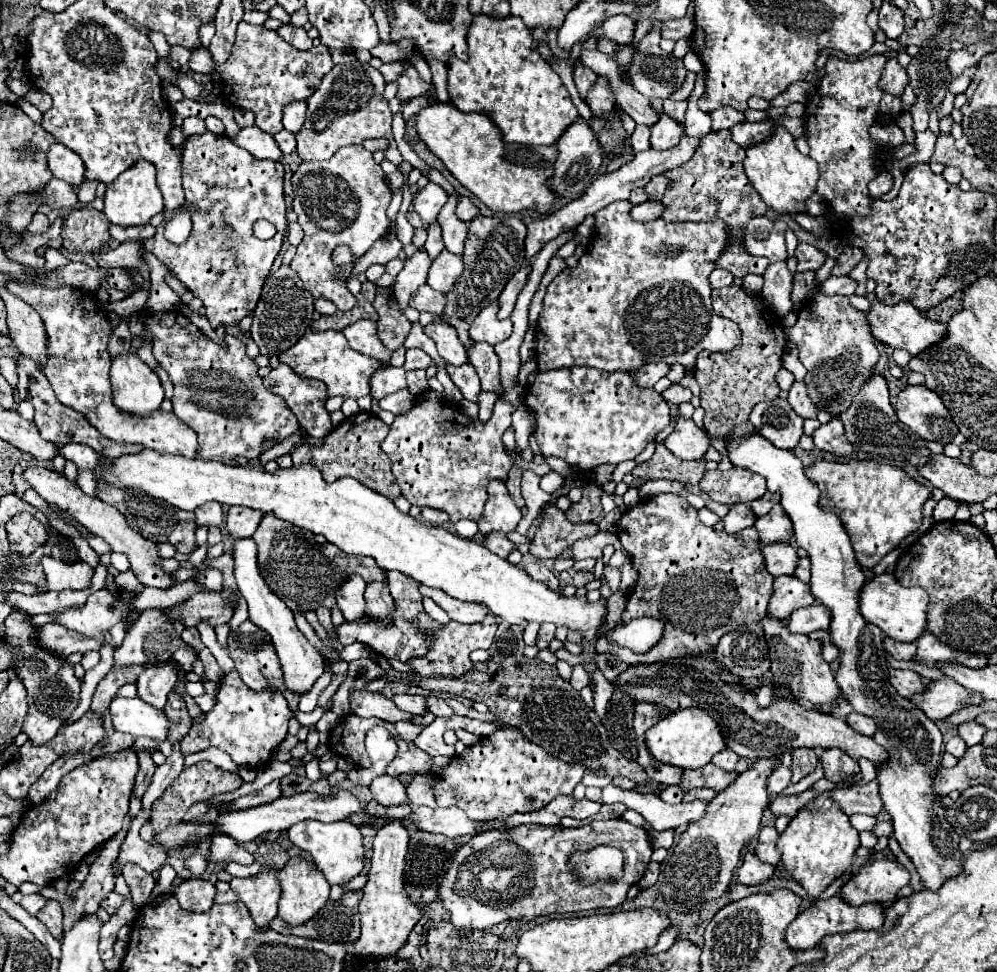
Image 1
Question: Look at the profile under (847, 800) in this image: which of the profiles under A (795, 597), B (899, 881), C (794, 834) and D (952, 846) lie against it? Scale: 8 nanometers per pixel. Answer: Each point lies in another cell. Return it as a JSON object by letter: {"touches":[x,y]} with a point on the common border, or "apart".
{"A":"apart","B":"apart","C":{"touches":[838,804]},"D":{"touches":[879,793]}}

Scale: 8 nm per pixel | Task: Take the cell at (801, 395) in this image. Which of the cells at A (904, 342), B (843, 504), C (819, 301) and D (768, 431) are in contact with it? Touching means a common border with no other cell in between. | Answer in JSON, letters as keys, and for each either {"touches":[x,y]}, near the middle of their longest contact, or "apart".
{"A":"apart","B":"apart","C":{"touches":[808,395]},"D":{"touches":[794,409]}}

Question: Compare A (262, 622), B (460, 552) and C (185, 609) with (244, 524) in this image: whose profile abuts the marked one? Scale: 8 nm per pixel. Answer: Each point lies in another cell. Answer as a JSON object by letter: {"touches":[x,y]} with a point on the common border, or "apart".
{"A":{"touches":[243,538]},"B":{"touches":[248,508]},"C":"apart"}

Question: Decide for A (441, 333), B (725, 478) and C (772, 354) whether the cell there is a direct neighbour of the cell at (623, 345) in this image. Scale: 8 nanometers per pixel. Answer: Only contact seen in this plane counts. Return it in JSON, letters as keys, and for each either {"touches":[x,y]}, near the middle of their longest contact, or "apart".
{"A":"apart","B":"apart","C":{"touches":[725,317]}}

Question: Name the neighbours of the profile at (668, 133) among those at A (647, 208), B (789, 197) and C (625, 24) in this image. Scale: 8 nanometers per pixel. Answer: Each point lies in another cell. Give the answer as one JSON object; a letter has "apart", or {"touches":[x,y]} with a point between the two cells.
{"A":"apart","B":"apart","C":"apart"}

